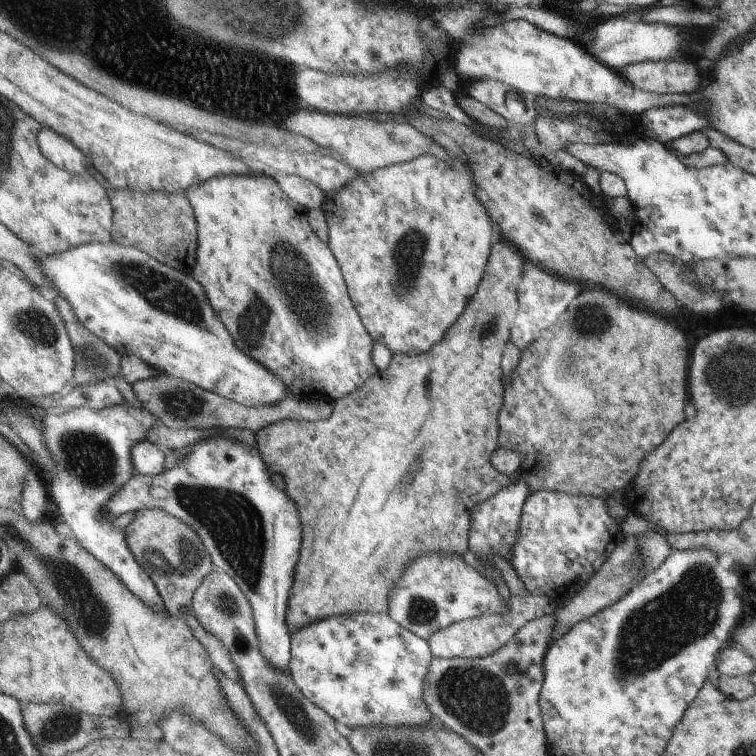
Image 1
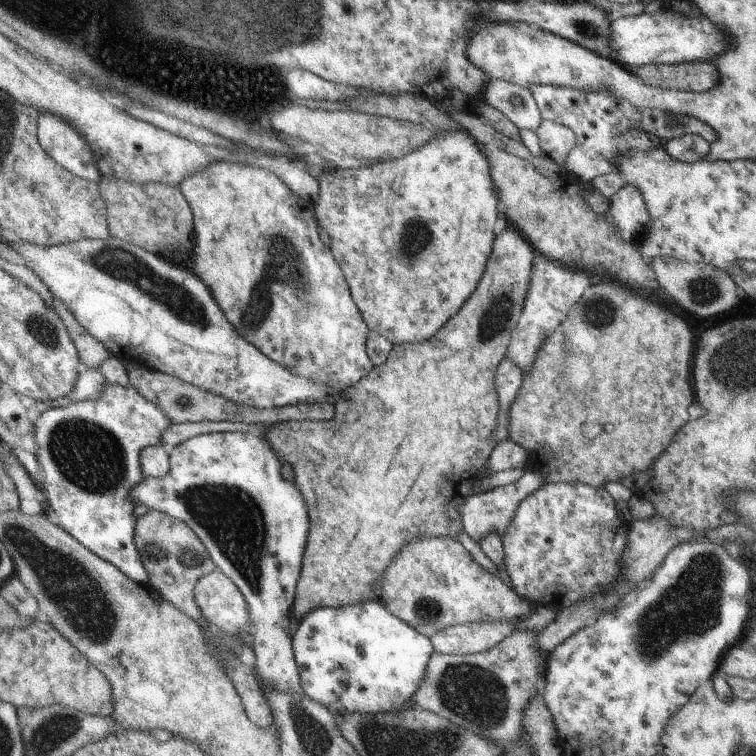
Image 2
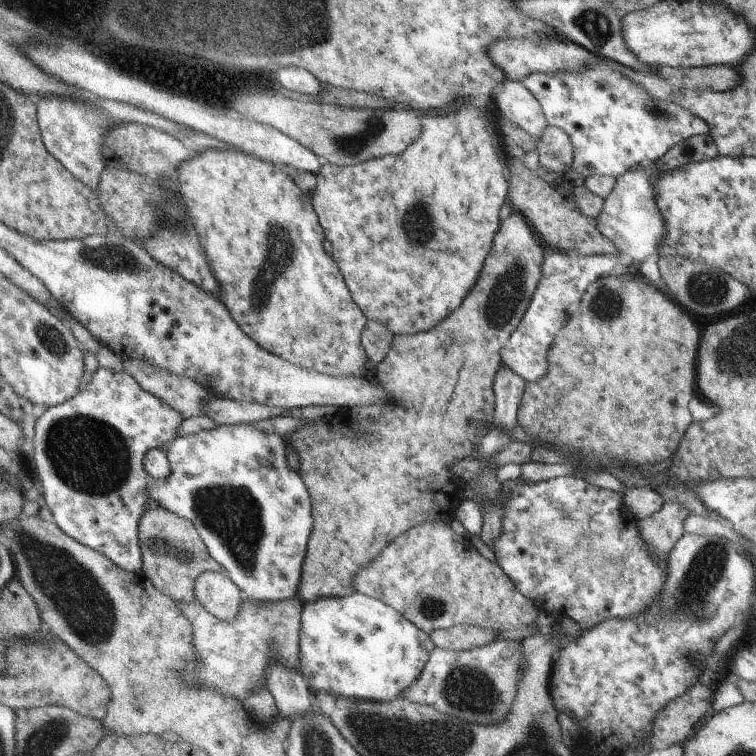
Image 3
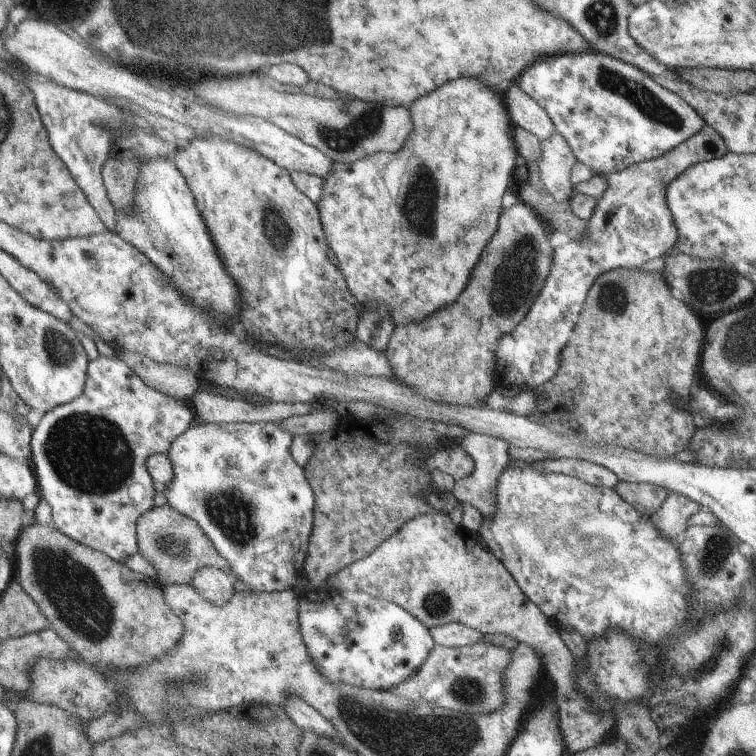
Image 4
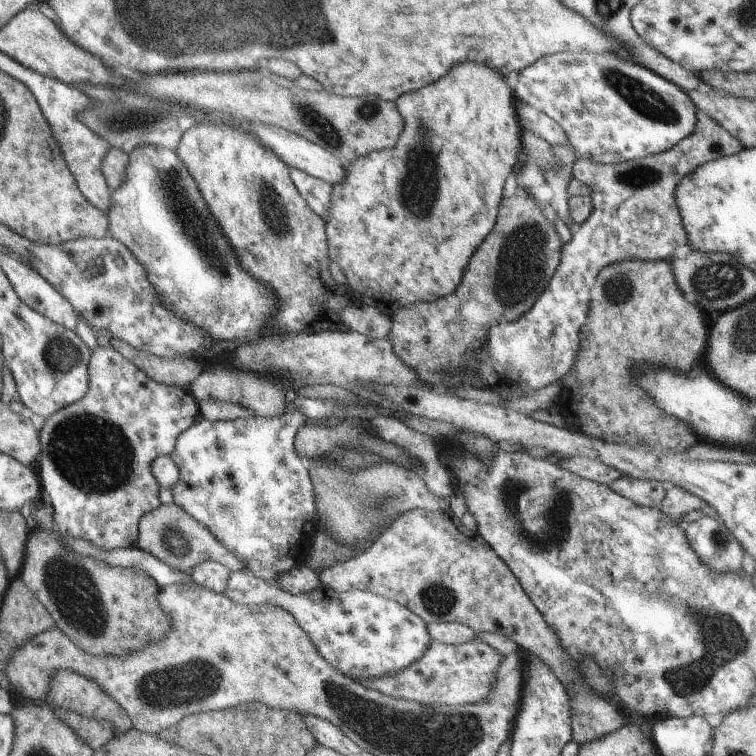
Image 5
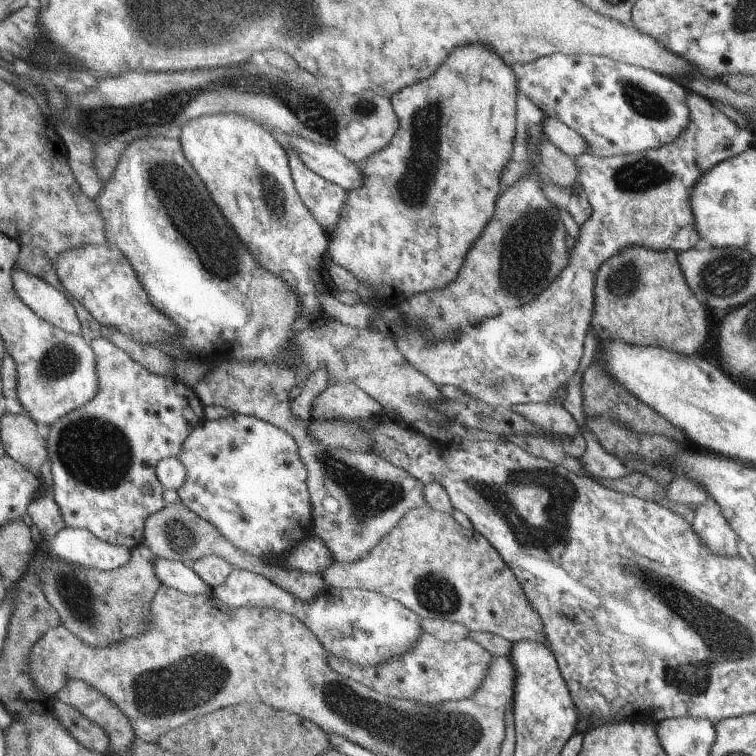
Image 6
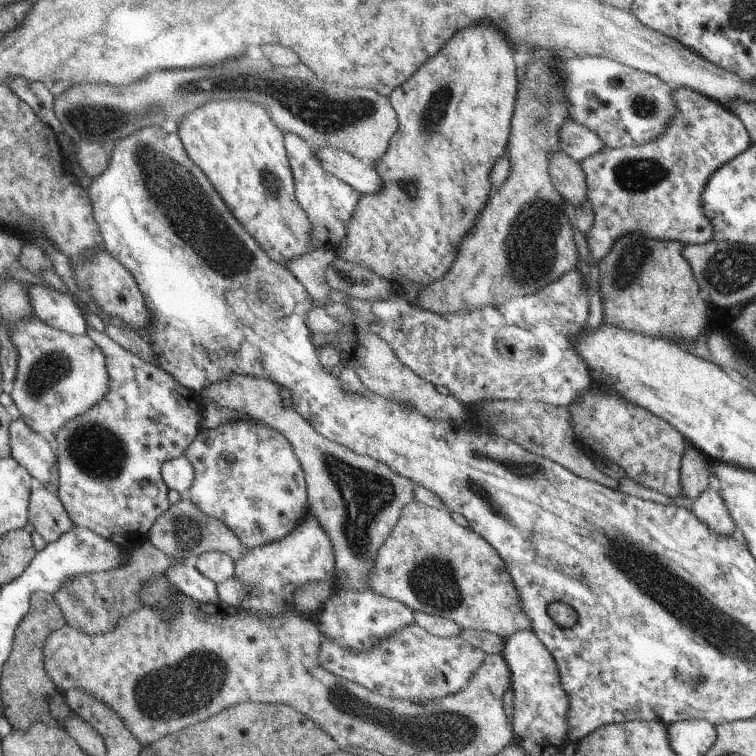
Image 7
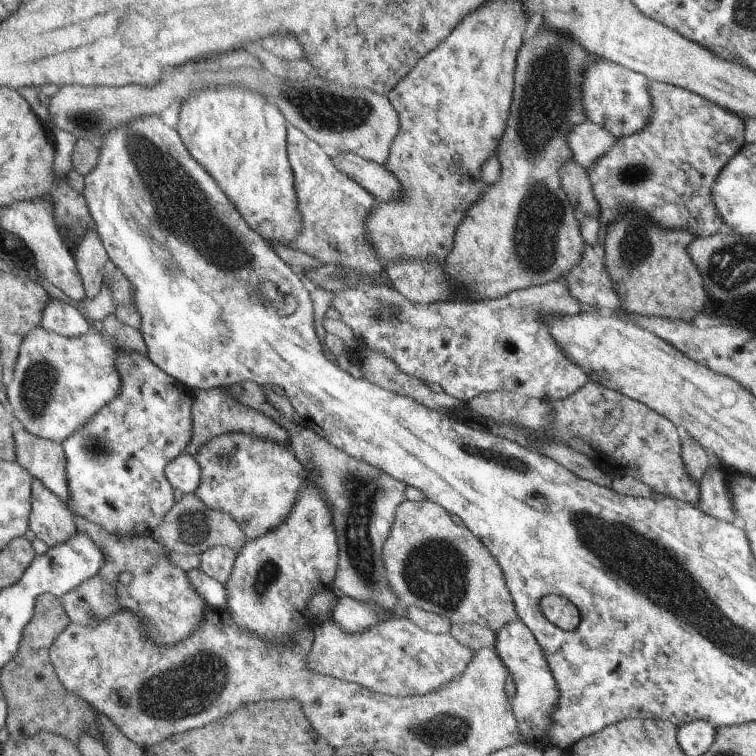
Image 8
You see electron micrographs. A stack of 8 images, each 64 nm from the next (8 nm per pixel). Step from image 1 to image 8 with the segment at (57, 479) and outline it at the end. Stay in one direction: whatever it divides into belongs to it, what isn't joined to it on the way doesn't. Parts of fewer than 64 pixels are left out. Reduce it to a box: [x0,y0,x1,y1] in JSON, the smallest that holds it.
[61,347,194,536]

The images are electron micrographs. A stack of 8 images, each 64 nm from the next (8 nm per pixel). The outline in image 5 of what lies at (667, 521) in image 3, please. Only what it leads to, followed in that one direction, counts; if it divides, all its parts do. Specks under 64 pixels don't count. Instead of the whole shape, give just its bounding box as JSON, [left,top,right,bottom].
[659,486,707,526]

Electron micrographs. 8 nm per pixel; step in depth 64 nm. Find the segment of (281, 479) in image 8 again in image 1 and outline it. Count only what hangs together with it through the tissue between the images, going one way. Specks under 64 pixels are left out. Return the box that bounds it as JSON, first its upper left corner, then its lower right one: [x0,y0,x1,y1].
[103,438,301,672]

